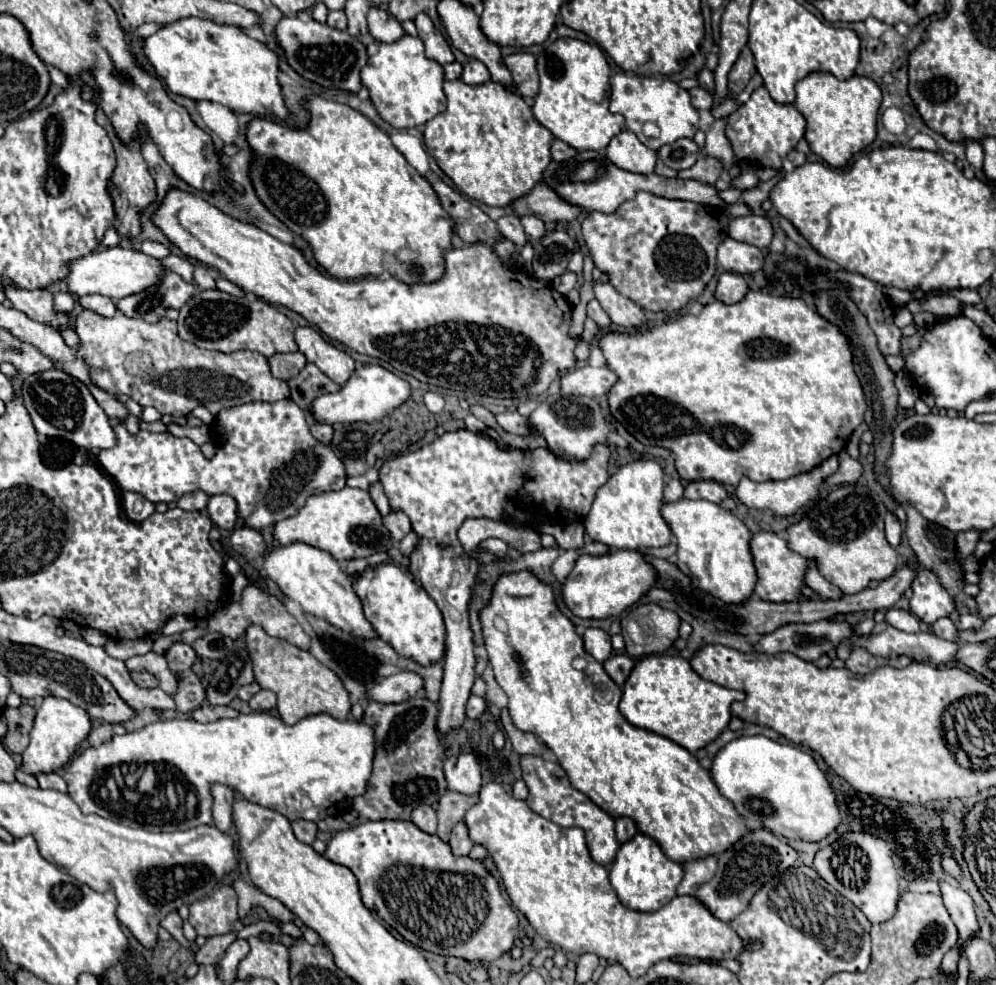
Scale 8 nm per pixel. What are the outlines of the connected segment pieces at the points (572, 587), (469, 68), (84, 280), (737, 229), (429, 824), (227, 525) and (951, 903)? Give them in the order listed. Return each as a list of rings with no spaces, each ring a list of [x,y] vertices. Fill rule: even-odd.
[[[610,550],[602,556],[582,554],[568,574],[562,596],[568,608],[580,618],[610,618],[620,616],[626,608],[634,606],[640,596],[648,594],[652,588],[652,566],[648,566],[648,556],[638,550]]]
[[[468,60],[464,64],[464,72],[462,72],[462,82],[464,84],[480,86],[480,84],[484,84],[488,80],[490,80],[490,72],[480,60]]]
[[[122,246],[114,248],[102,248],[100,252],[92,252],[74,264],[70,264],[70,274],[66,278],[68,288],[74,296],[86,296],[86,294],[102,294],[108,298],[126,298],[130,294],[138,294],[140,290],[146,290],[150,286],[158,286],[164,280],[166,268],[160,260],[146,256],[140,250],[130,250]]]
[[[754,214],[744,218],[732,218],[728,234],[738,242],[766,248],[772,240],[772,224],[764,216],[754,216]]]
[[[428,804],[418,806],[418,808],[412,812],[412,822],[414,822],[420,830],[424,830],[424,832],[428,832],[428,834],[434,834],[434,832],[436,832],[436,810],[434,810],[432,806],[428,806]]]
[[[216,494],[210,498],[208,502],[208,514],[210,518],[214,520],[214,524],[218,528],[224,528],[224,530],[232,530],[234,524],[236,524],[236,500],[228,494]]]
[[[940,882],[940,888],[942,888],[944,906],[946,906],[950,918],[954,920],[954,924],[958,928],[958,944],[956,946],[964,948],[964,944],[970,936],[980,934],[978,920],[976,920],[976,914],[974,914],[974,902],[964,890],[954,888],[946,882]]]

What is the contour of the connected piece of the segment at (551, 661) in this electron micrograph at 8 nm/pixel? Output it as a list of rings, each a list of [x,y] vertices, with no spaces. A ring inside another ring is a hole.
[[[530,570],[500,574],[492,588],[490,602],[480,610],[478,618],[494,678],[508,696],[508,712],[514,726],[536,734],[556,754],[576,790],[588,794],[614,818],[630,816],[638,824],[640,832],[652,836],[664,854],[680,864],[722,852],[748,832],[732,802],[716,790],[710,774],[688,750],[664,736],[650,734],[648,730],[636,728],[624,720],[618,710],[622,690],[616,682],[612,682],[604,666],[584,650],[584,642],[582,636],[576,634],[576,626],[558,610],[550,584],[542,582]],[[574,656],[588,660],[588,668],[584,672],[572,668]]]

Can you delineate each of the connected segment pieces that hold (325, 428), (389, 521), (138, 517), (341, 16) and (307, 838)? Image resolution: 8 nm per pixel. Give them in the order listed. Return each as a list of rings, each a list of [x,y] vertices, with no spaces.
[[[328,424],[310,426],[310,432],[312,432],[312,436],[314,436],[316,440],[320,440],[320,442],[324,442],[324,444],[330,444],[330,440],[332,440],[332,426],[328,426]]]
[[[402,510],[390,512],[390,514],[384,518],[384,526],[390,530],[392,540],[396,540],[396,542],[400,542],[400,540],[412,530],[412,524],[410,524],[408,516],[406,516]]]
[[[122,492],[122,506],[124,506],[126,516],[134,522],[142,522],[156,512],[156,506],[152,502],[148,502],[146,498],[140,498],[140,494],[132,494],[132,492],[128,492],[128,494]]]
[[[332,10],[332,12],[328,12],[328,22],[326,24],[336,28],[336,30],[346,30],[346,24],[348,24],[346,14],[342,10]]]
[[[294,820],[292,822],[292,828],[294,828],[294,834],[300,842],[306,842],[306,844],[312,844],[314,838],[316,838],[316,824],[314,822],[308,822],[308,820]]]

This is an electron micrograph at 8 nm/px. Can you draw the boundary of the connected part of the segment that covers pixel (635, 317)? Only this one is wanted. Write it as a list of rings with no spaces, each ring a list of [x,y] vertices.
[[[594,284],[594,294],[600,302],[600,306],[604,308],[604,312],[610,316],[610,320],[626,330],[632,330],[632,328],[640,328],[644,324],[644,312],[642,308],[624,298],[622,294],[618,294],[614,290],[614,286],[610,284]]]

